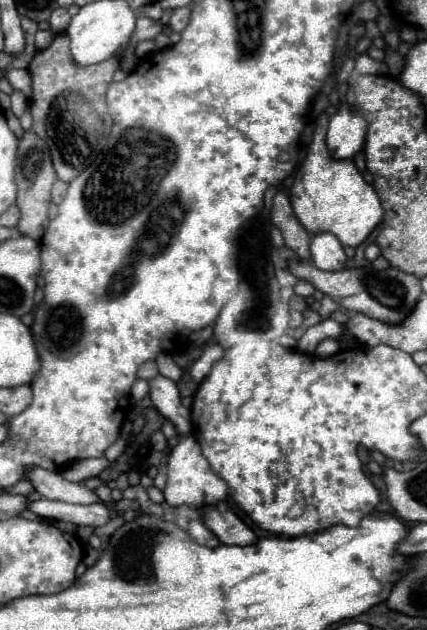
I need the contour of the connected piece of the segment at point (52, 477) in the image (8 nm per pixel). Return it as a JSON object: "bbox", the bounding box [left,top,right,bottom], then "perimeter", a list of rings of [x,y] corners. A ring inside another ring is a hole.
{"bbox":[24,466,98,504],"perimeter":[[[26,466],[24,476],[28,482],[32,482],[34,490],[40,492],[44,498],[72,502],[72,504],[98,502],[98,496],[94,492],[90,492],[84,484],[68,482],[58,472],[52,472],[52,470],[46,470],[40,466]]]}

